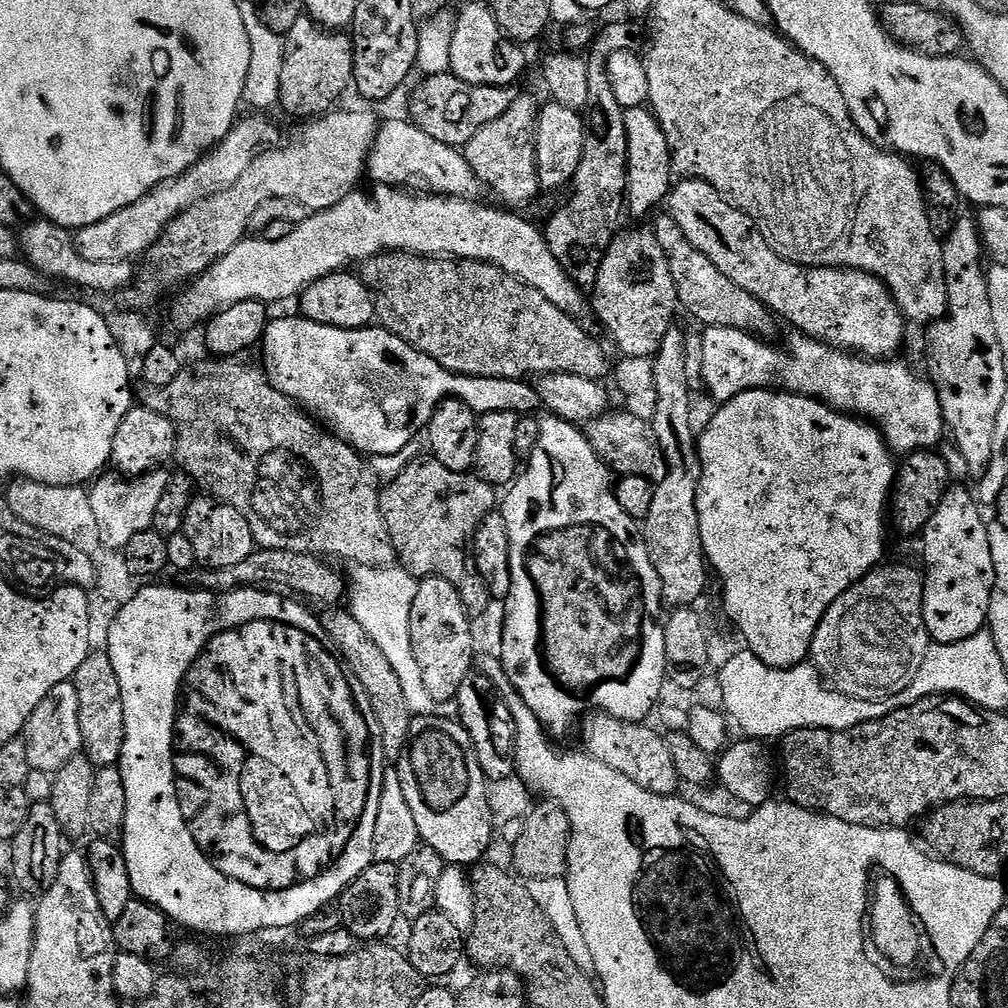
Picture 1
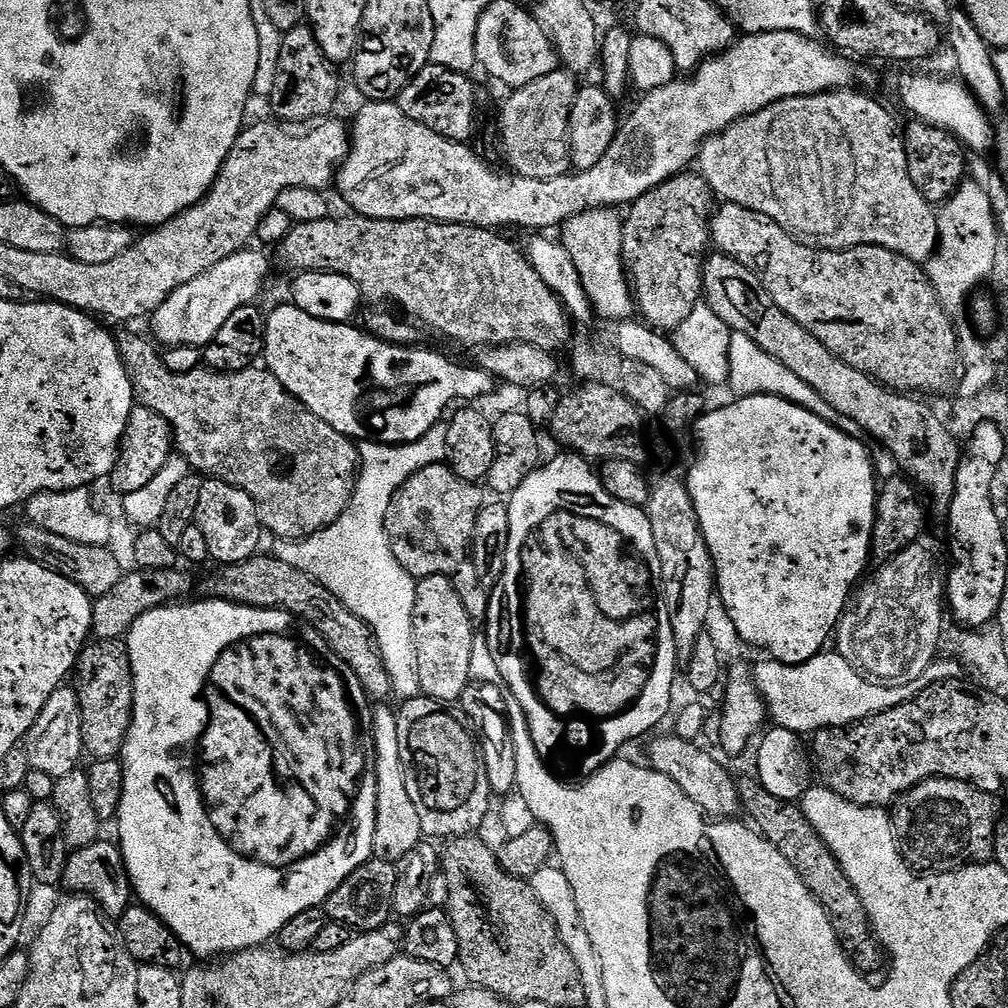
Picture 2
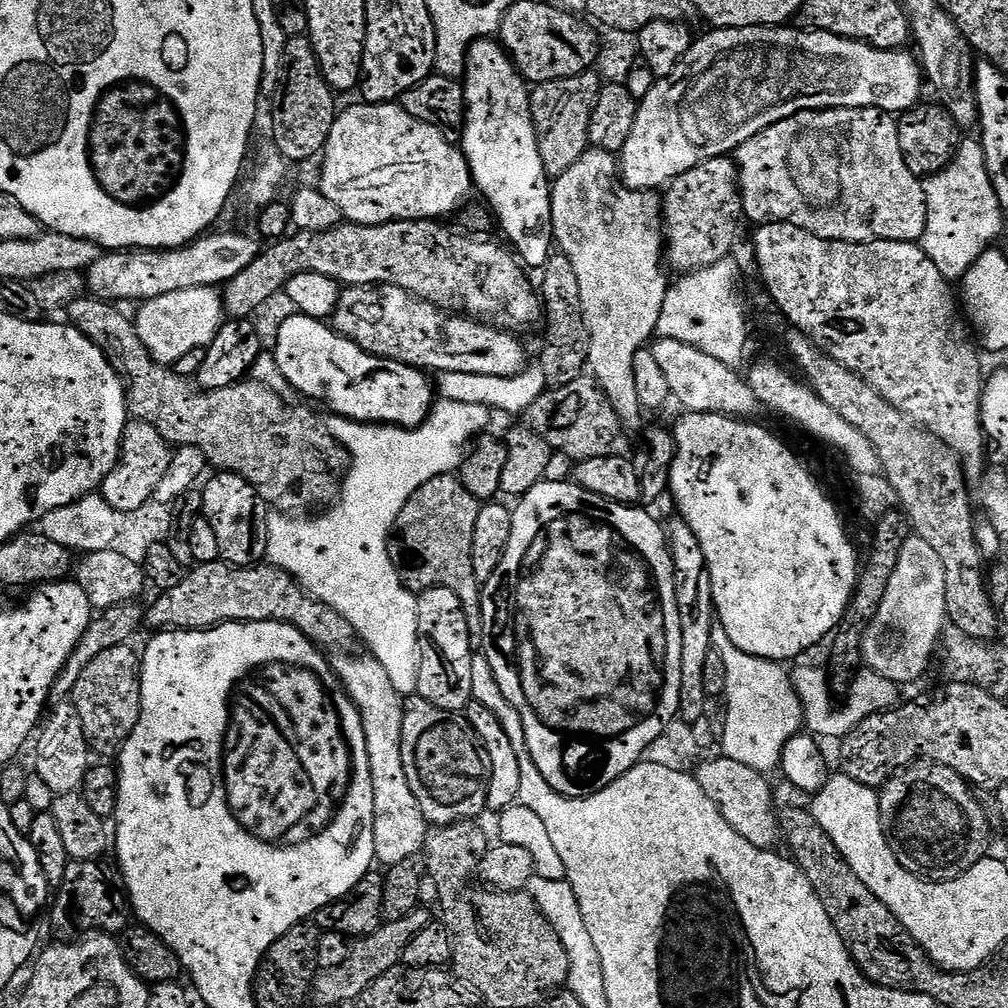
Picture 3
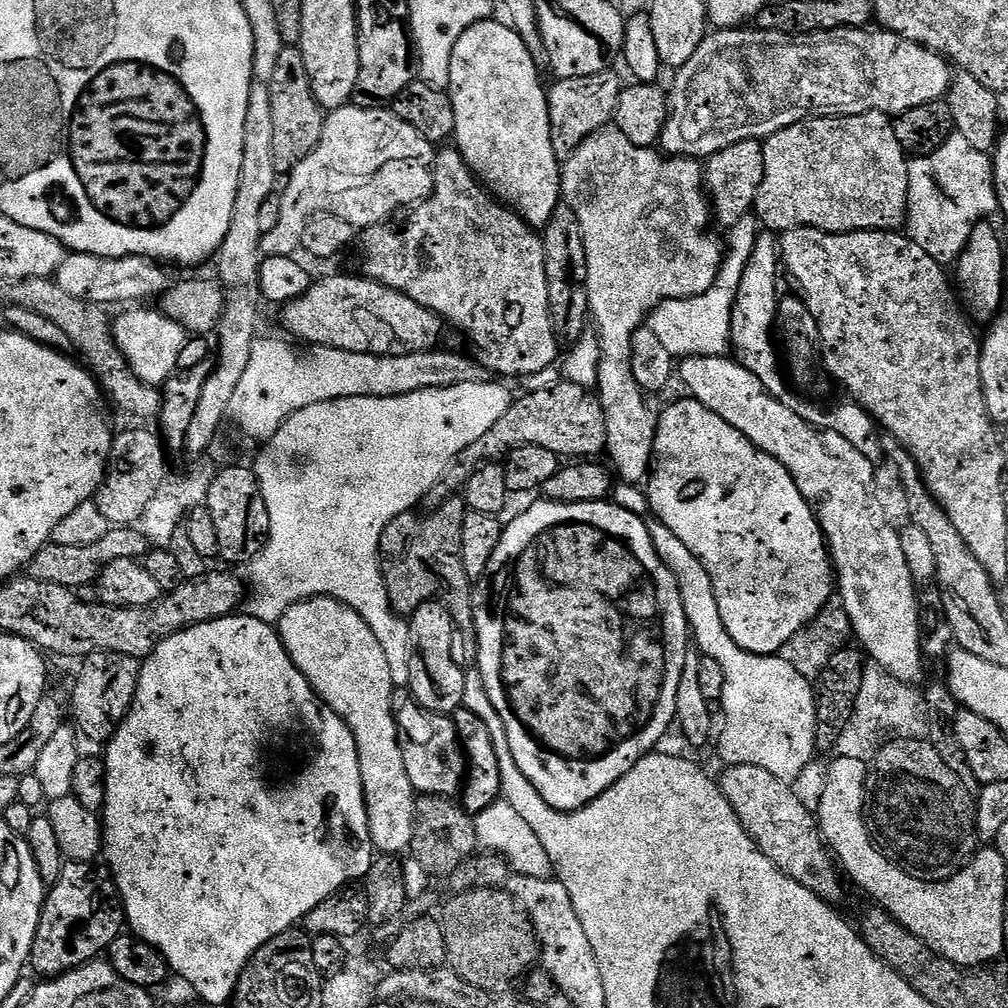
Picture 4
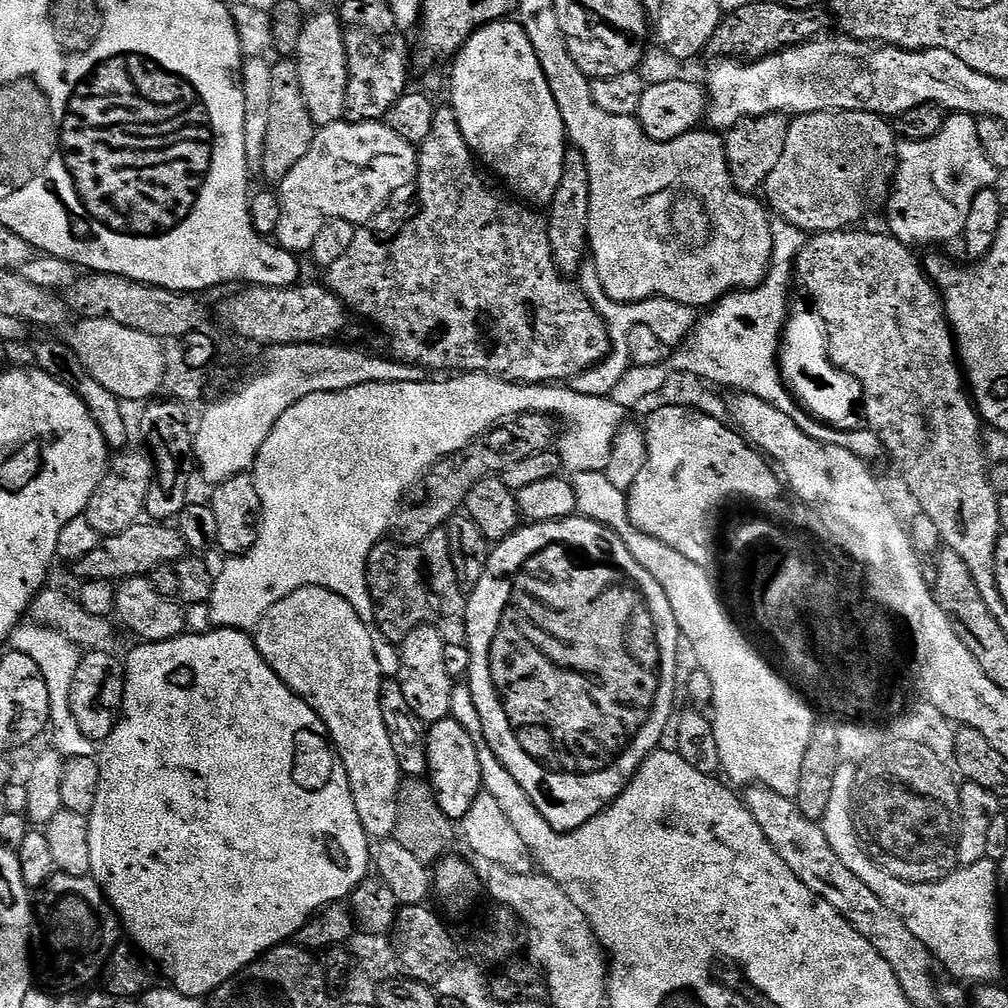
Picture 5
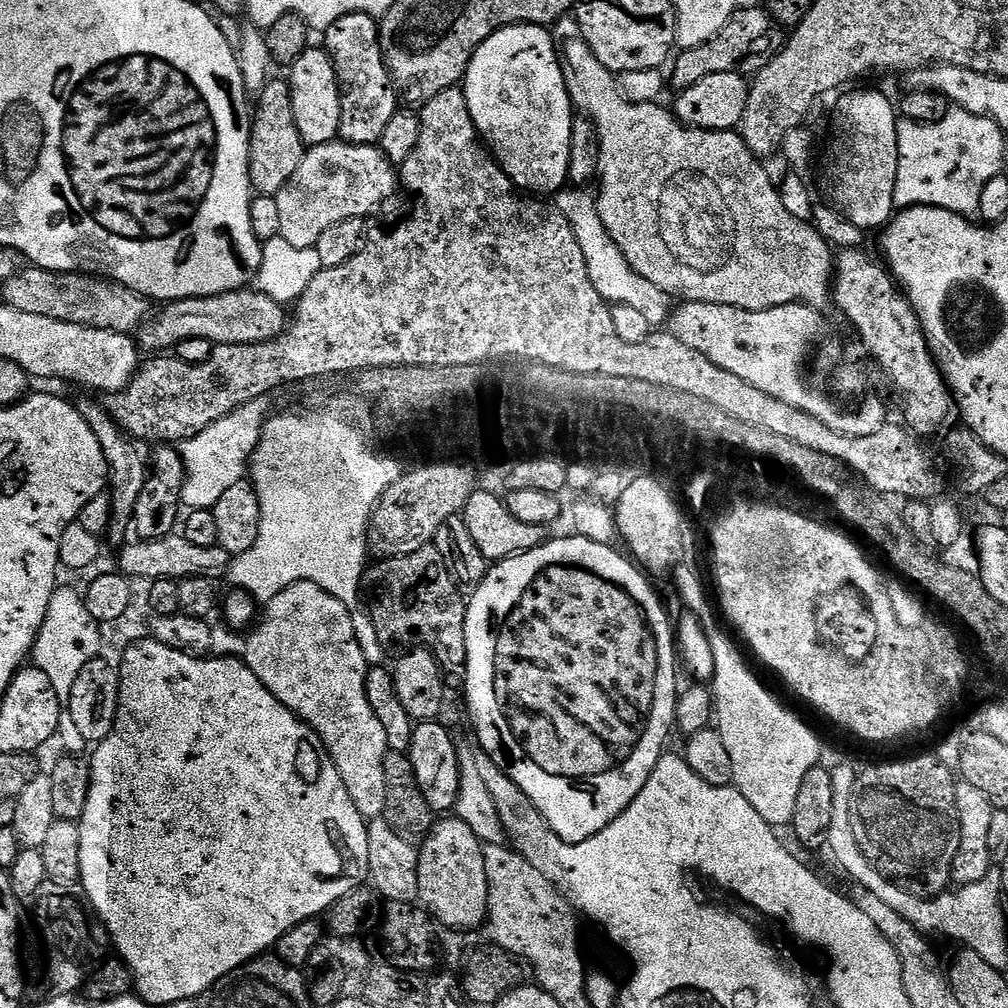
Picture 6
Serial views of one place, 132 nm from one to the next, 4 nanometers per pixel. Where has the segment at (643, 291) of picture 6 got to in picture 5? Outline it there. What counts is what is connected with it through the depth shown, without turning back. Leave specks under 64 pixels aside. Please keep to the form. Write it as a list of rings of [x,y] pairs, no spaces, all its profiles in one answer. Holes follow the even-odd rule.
[[[586,262],[578,273],[578,284],[585,296],[588,297],[593,308],[604,317],[609,330],[608,337],[611,339],[608,357],[600,361],[593,368],[571,379],[570,387],[576,393],[586,397],[611,397],[614,390],[623,380],[628,368],[632,363],[628,352],[628,336],[630,329],[636,326],[648,326],[654,330],[664,346],[676,344],[683,345],[684,341],[692,334],[692,329],[698,323],[698,312],[695,308],[688,308],[685,304],[679,304],[673,300],[663,300],[661,296],[653,296],[651,300],[640,300],[636,304],[620,304],[617,300],[611,300],[602,286],[602,282],[596,273],[596,265]]]

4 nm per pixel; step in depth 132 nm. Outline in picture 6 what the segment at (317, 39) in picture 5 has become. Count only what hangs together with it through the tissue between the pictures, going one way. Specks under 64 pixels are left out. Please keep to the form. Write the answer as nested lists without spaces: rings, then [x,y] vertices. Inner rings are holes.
[[[309,46],[290,66],[290,83],[292,85],[292,105],[294,106],[294,122],[298,126],[298,134],[308,148],[317,148],[323,144],[331,144],[339,137],[342,106],[340,105],[340,87],[334,70],[334,62],[320,46]]]

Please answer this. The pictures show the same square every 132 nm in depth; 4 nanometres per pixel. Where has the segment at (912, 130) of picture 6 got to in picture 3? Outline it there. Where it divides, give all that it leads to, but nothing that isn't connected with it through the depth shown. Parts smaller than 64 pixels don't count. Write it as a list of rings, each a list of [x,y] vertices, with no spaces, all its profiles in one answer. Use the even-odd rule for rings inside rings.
[[[965,139],[956,149],[954,158],[940,172],[934,173],[923,181],[926,194],[926,230],[918,243],[924,252],[938,266],[938,270],[949,282],[960,282],[975,260],[997,243],[1000,231],[1004,228],[1006,213],[1000,209],[998,194],[992,185],[992,179],[986,166],[984,146],[979,139]]]

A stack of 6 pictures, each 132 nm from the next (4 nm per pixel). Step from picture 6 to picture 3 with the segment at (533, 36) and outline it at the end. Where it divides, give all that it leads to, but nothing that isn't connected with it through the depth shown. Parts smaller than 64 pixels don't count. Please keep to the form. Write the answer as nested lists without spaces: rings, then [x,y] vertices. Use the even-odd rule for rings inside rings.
[[[492,38],[475,40],[468,48],[468,61],[464,67],[462,83],[465,96],[462,151],[472,175],[473,185],[488,199],[487,207],[498,228],[500,224],[504,231],[503,239],[522,261],[525,269],[543,269],[548,257],[554,252],[552,184],[548,171],[542,166],[542,154],[538,154],[538,142],[532,121],[530,85],[520,75],[508,49]]]

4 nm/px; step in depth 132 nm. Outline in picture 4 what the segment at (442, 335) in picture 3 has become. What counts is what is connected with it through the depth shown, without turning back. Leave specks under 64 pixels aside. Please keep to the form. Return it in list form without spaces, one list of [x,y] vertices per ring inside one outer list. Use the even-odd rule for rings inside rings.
[[[363,275],[357,276],[324,276],[320,281],[309,283],[306,294],[294,298],[289,304],[283,305],[280,320],[289,332],[289,337],[297,336],[308,346],[321,348],[337,348],[358,354],[374,354],[375,356],[401,356],[415,352],[430,352],[437,347],[440,335],[446,329],[445,321],[426,306],[414,302],[404,292],[390,290],[376,280]]]

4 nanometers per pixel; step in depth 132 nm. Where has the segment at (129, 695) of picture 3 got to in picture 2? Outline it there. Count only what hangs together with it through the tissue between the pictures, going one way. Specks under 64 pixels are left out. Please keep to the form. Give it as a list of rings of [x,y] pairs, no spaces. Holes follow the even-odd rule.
[[[101,640],[92,642],[80,653],[78,676],[80,672],[80,709],[84,719],[84,746],[89,757],[96,760],[111,760],[119,757],[128,743],[128,732],[132,729],[132,708],[136,704],[136,682],[132,677],[132,658],[127,643],[120,640]]]

